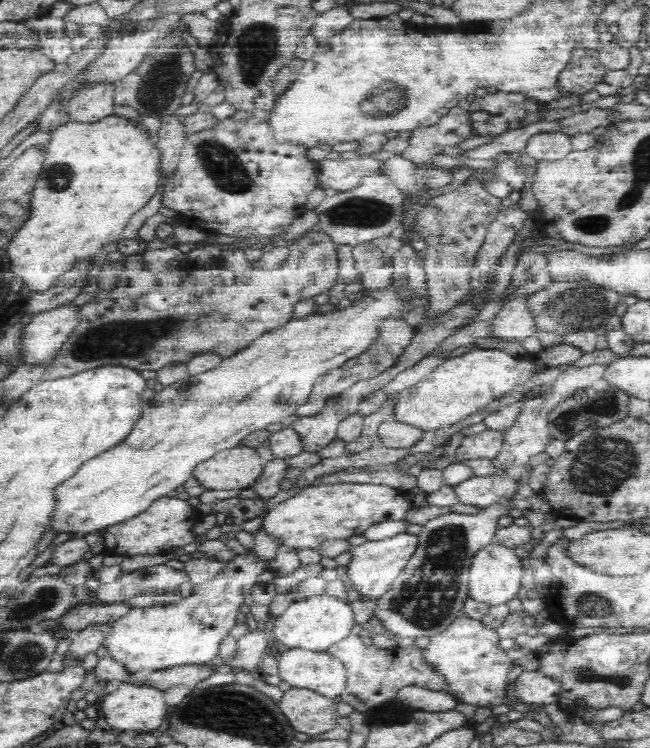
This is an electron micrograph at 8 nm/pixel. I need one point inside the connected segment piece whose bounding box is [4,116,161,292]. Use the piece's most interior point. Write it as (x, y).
(96, 175)

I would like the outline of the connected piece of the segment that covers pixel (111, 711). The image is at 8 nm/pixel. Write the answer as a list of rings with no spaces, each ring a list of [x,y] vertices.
[[[136,682],[126,683],[104,696],[103,719],[122,732],[154,730],[166,718],[164,696],[155,688]]]

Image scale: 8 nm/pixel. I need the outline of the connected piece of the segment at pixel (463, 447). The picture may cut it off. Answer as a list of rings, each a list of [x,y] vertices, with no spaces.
[[[488,429],[484,432],[465,436],[464,442],[456,448],[453,456],[458,462],[467,460],[493,459],[503,446],[503,431]]]

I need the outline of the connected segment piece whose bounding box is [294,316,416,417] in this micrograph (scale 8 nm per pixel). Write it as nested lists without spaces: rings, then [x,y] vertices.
[[[386,316],[386,318],[382,318],[378,322],[378,326],[376,326],[374,340],[364,348],[364,352],[360,352],[356,356],[350,356],[340,366],[334,366],[334,368],[330,368],[330,372],[318,376],[318,380],[314,380],[312,390],[310,390],[306,402],[300,404],[294,410],[294,414],[299,417],[315,415],[325,407],[328,396],[332,397],[332,394],[340,394],[342,390],[346,390],[346,388],[357,383],[359,380],[374,378],[374,376],[378,376],[381,372],[393,367],[400,360],[406,347],[411,343],[412,337],[415,335],[415,330],[416,327],[406,323],[400,316]]]

